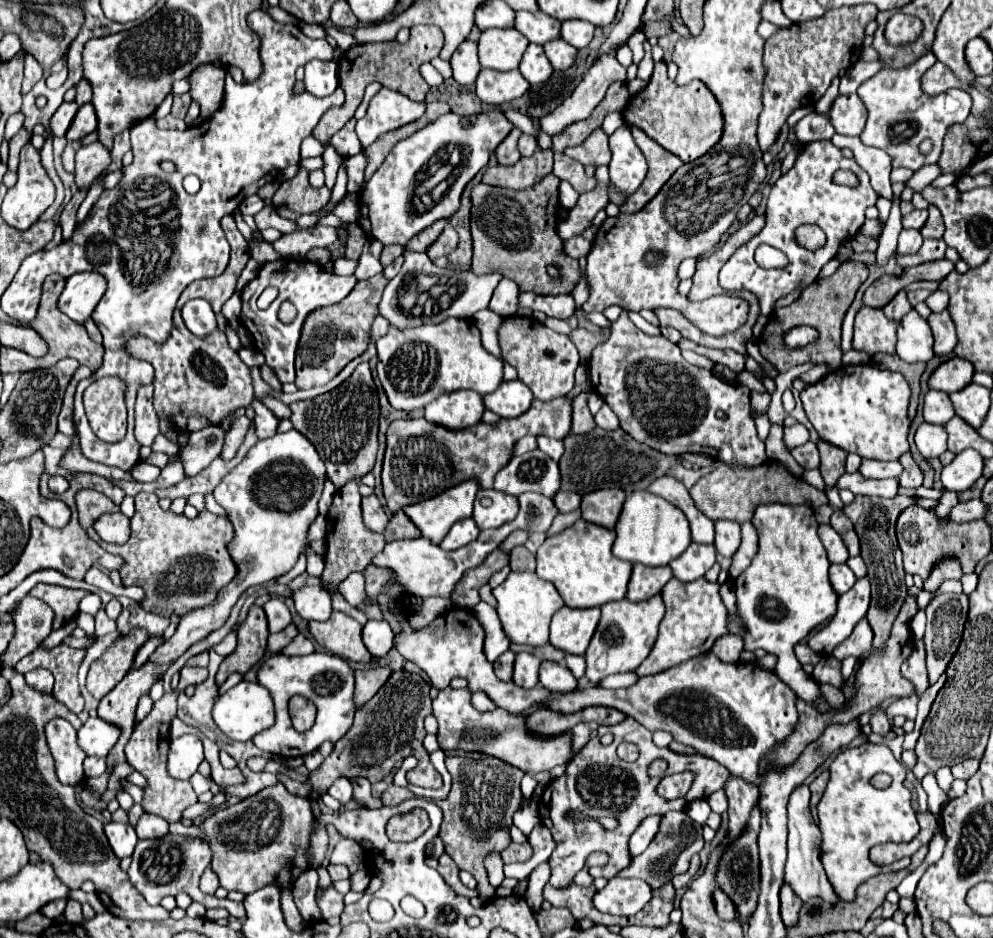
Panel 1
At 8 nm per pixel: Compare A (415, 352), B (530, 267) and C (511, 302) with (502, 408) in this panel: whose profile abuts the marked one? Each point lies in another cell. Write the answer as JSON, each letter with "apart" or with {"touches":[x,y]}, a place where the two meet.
{"A":{"touches":[494,390]},"B":"apart","C":"apart"}

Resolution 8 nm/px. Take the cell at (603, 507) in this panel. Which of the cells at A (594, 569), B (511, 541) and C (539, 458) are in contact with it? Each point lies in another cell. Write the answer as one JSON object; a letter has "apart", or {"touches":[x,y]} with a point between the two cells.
{"A":{"touches":[596,524]},"B":"apart","C":"apart"}

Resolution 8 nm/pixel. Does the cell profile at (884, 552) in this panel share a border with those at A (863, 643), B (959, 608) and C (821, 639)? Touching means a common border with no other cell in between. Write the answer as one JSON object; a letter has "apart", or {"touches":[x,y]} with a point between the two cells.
{"A":{"touches":[872,631]},"B":"apart","C":{"touches":[869,595]}}

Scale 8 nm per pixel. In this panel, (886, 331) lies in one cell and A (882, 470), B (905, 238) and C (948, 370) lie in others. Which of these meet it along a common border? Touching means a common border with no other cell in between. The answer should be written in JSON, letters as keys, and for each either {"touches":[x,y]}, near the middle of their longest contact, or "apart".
{"A":"apart","B":"apart","C":"apart"}

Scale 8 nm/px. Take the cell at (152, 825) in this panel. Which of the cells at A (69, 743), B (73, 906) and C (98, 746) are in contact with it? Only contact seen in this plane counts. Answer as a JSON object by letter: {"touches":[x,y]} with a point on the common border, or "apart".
{"A":"apart","B":"apart","C":"apart"}

